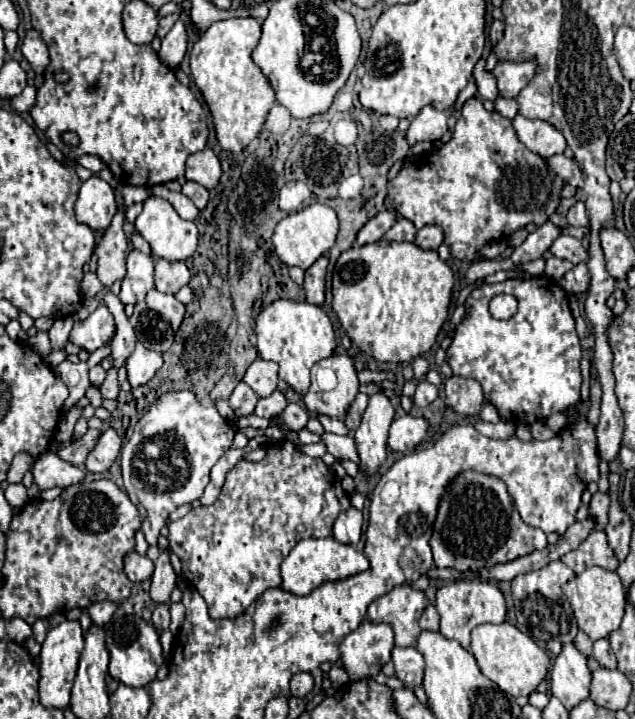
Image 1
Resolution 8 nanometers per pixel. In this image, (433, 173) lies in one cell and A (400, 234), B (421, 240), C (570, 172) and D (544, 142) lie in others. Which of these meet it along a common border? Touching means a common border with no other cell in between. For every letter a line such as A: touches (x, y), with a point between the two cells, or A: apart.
A: touches (408, 220)
B: touches (435, 225)
C: touches (554, 172)
D: touches (523, 144)

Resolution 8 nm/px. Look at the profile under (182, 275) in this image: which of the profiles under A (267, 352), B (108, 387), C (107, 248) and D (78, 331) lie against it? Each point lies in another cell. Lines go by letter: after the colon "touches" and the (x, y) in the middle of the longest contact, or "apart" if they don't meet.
A: apart
B: apart
C: apart
D: apart

